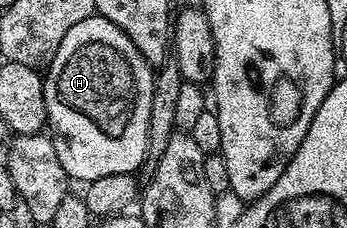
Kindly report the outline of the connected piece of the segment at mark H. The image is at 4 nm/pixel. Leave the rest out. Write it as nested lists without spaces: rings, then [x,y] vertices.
[[[93,16],[74,24],[66,36],[62,36],[62,44],[54,56],[54,60],[46,68],[43,75],[44,95],[46,96],[46,112],[48,113],[48,126],[50,127],[50,137],[54,148],[58,152],[58,160],[62,160],[62,168],[68,173],[69,179],[80,181],[80,184],[87,184],[98,180],[98,176],[114,176],[115,174],[136,174],[139,166],[146,162],[148,152],[148,133],[150,132],[150,103],[154,97],[154,80],[156,75],[154,68],[144,59],[142,52],[134,48],[134,44],[122,31],[110,20]]]

